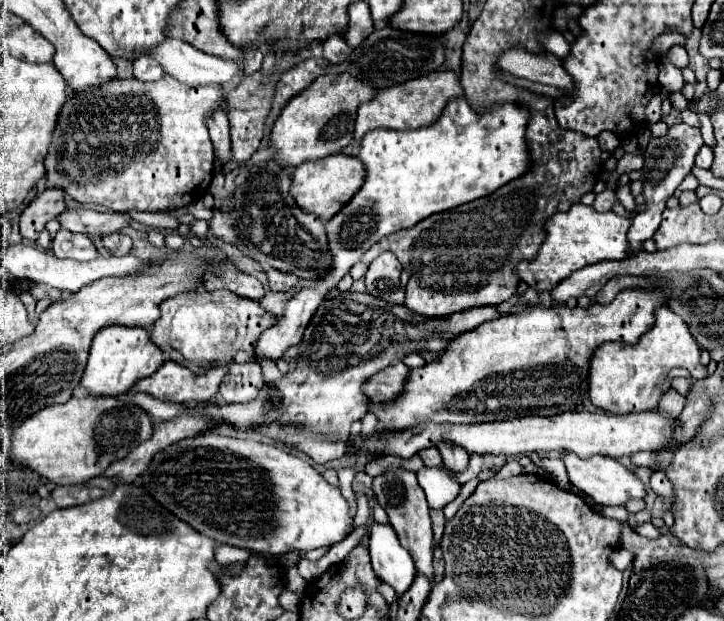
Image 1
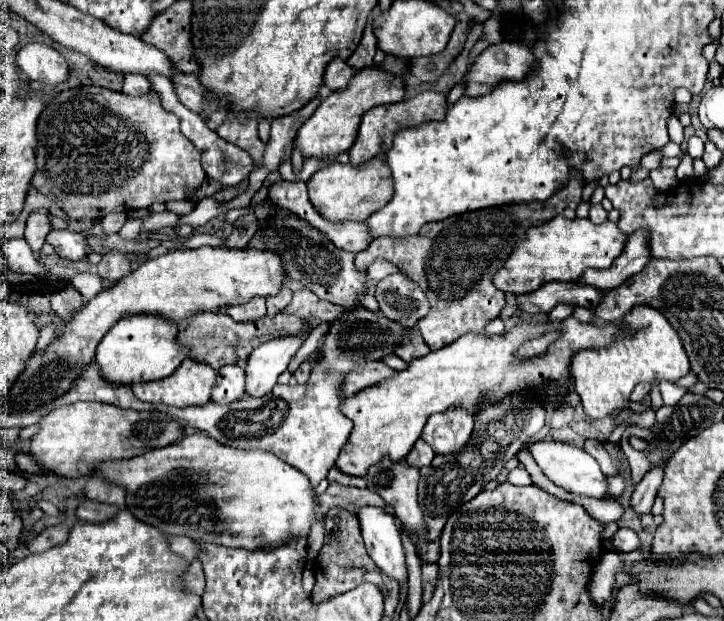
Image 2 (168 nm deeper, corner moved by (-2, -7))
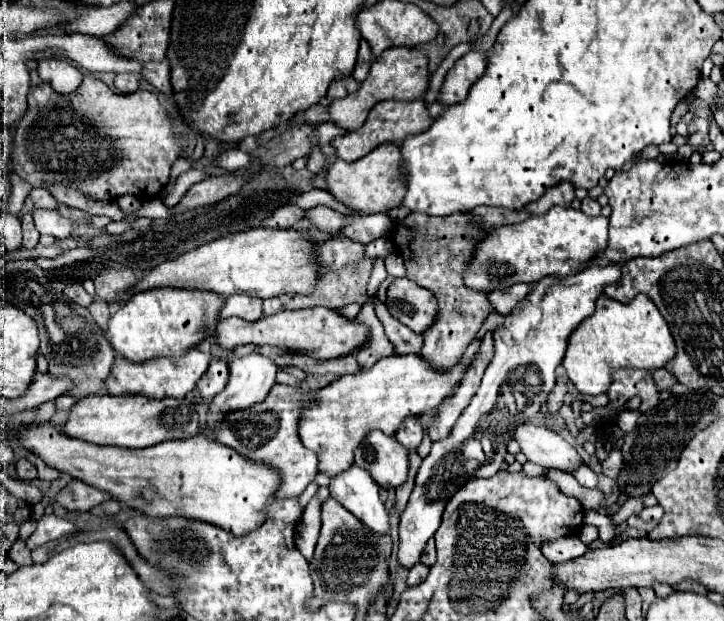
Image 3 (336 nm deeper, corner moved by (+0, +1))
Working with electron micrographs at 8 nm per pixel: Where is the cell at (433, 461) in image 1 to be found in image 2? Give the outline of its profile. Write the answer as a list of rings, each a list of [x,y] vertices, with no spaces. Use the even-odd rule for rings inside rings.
[[[417,440],[417,444],[413,446],[413,450],[405,460],[415,468],[423,468],[423,466],[429,466],[433,458],[435,458],[435,452],[429,448],[429,444],[425,444],[423,440]]]

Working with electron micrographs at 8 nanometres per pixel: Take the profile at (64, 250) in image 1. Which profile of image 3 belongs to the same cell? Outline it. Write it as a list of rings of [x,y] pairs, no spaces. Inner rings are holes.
[[[35,206],[31,210],[31,216],[33,216],[33,222],[35,222],[35,228],[41,234],[49,234],[49,236],[55,236],[59,240],[71,236],[73,222],[63,218],[57,210],[45,210],[45,208],[37,208]]]

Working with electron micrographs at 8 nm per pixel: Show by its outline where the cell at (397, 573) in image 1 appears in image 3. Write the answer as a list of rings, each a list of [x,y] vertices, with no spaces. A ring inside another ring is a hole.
[[[353,464],[345,472],[333,476],[329,492],[331,498],[355,514],[373,532],[389,532],[389,510],[379,500],[379,484],[371,480],[371,474],[365,468]]]

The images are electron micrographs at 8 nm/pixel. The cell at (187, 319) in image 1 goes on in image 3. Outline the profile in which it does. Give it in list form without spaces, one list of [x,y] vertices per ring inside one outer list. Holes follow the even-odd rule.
[[[305,308],[305,310],[283,310],[273,316],[265,316],[257,322],[247,322],[241,318],[219,320],[217,334],[219,344],[223,348],[235,348],[239,344],[269,344],[277,348],[285,348],[289,352],[307,352],[315,354],[315,358],[329,360],[335,356],[347,356],[347,352],[355,352],[369,342],[369,328],[365,324],[353,322],[345,318],[339,310],[331,308]]]

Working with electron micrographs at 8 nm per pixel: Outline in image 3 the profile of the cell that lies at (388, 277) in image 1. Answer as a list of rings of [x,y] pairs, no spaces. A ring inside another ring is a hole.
[[[395,278],[387,290],[385,306],[397,320],[417,334],[427,332],[439,312],[433,292],[417,286],[409,278]]]

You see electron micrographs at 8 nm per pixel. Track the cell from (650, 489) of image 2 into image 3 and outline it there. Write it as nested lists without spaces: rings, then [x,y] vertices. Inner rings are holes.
[[[637,496],[637,498],[629,498],[613,516],[611,516],[611,524],[613,526],[619,526],[619,524],[623,524],[629,516],[633,516],[633,514],[639,514],[641,510],[643,510],[643,502],[641,502],[643,498],[641,496]]]

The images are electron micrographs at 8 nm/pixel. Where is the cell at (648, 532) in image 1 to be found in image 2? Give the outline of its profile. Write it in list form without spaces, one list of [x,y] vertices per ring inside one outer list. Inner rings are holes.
[[[619,528],[617,534],[613,536],[613,540],[605,540],[603,544],[605,544],[607,550],[619,548],[621,552],[633,552],[633,550],[637,550],[641,546],[641,540],[639,540],[639,536],[637,536],[635,530],[631,530],[631,528]]]

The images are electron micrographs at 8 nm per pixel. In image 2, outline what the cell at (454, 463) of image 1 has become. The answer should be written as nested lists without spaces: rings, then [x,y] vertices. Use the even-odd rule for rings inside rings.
[[[463,408],[433,414],[423,428],[421,438],[435,450],[435,454],[457,454],[473,432],[473,416]]]

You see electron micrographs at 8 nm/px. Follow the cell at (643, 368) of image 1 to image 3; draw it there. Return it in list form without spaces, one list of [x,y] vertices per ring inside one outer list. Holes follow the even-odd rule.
[[[645,294],[635,296],[629,304],[611,300],[609,296],[599,296],[593,316],[583,320],[579,328],[569,338],[569,348],[563,358],[563,368],[569,380],[583,394],[603,394],[611,384],[611,372],[617,366],[633,366],[645,370],[663,368],[677,348],[671,338],[669,326]]]

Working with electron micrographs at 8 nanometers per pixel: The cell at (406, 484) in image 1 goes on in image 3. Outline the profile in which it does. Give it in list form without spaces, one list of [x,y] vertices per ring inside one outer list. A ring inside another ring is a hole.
[[[375,430],[369,432],[363,444],[355,450],[355,464],[369,470],[379,486],[399,488],[407,480],[407,450],[395,440]]]

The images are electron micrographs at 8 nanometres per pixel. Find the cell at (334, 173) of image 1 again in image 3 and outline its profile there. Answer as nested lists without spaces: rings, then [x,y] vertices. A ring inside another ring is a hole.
[[[383,144],[357,162],[337,160],[327,170],[329,192],[343,204],[361,214],[389,212],[403,202],[403,192],[407,192],[407,182],[403,180],[403,158],[399,156],[399,144]]]

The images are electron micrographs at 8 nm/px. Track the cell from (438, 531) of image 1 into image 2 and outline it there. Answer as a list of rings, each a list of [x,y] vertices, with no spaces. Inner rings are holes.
[[[433,540],[433,542],[429,542],[427,546],[421,546],[419,548],[419,558],[423,560],[423,562],[435,562],[437,558],[439,558],[439,550],[441,550],[441,546],[439,546],[439,542],[437,540]]]

